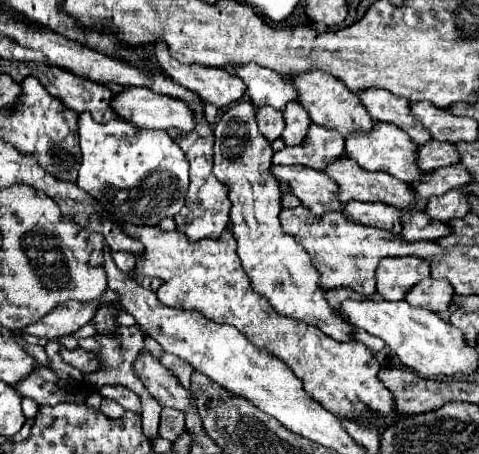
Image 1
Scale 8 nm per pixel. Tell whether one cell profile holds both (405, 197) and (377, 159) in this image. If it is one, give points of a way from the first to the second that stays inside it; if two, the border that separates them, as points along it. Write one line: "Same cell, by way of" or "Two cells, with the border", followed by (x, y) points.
Two cells, with the border (345, 155), (353, 158), (363, 169), (370, 172), (387, 172), (394, 176), (394, 178), (406, 182), (407, 185), (413, 185)

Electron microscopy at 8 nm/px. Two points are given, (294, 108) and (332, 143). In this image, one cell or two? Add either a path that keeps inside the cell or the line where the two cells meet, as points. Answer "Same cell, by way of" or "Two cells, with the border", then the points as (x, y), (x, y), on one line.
Two cells, with the border (287, 145), (294, 147), (302, 144), (302, 142), (306, 139), (309, 127), (313, 123)

